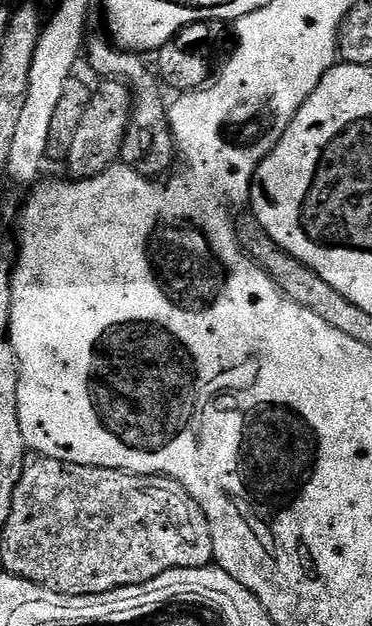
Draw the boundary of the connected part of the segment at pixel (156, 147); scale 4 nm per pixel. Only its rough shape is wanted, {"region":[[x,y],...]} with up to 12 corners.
{"region":[[90,38],[89,67],[133,96],[120,162],[161,177],[175,160],[162,84],[140,54]]}

